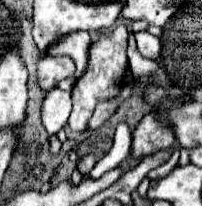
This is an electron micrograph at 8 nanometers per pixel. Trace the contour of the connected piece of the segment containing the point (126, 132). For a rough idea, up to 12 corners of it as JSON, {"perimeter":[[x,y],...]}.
{"perimeter":[[120,123],[112,149],[86,177],[98,179],[128,157],[132,131]]}

